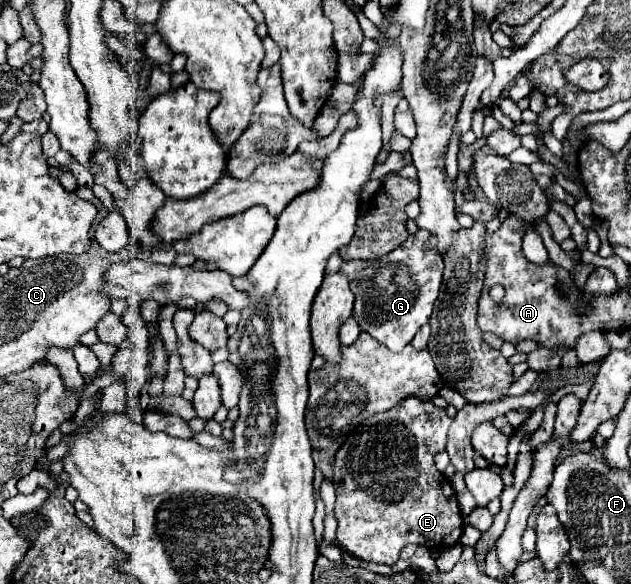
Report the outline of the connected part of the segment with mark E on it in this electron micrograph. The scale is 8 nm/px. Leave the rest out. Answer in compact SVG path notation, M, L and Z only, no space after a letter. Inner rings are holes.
M404 398L392 410L366 418L356 430L348 434L334 460L334 516L338 520L336 540L342 550L366 562L394 566L398 562L400 550L406 544L434 544L434 550L444 550L460 540L464 522L456 492L452 490L450 480L442 472L438 472L434 464L434 456L446 450L450 422L452 420L446 416L446 410L436 408L434 404L430 404L430 400Z

